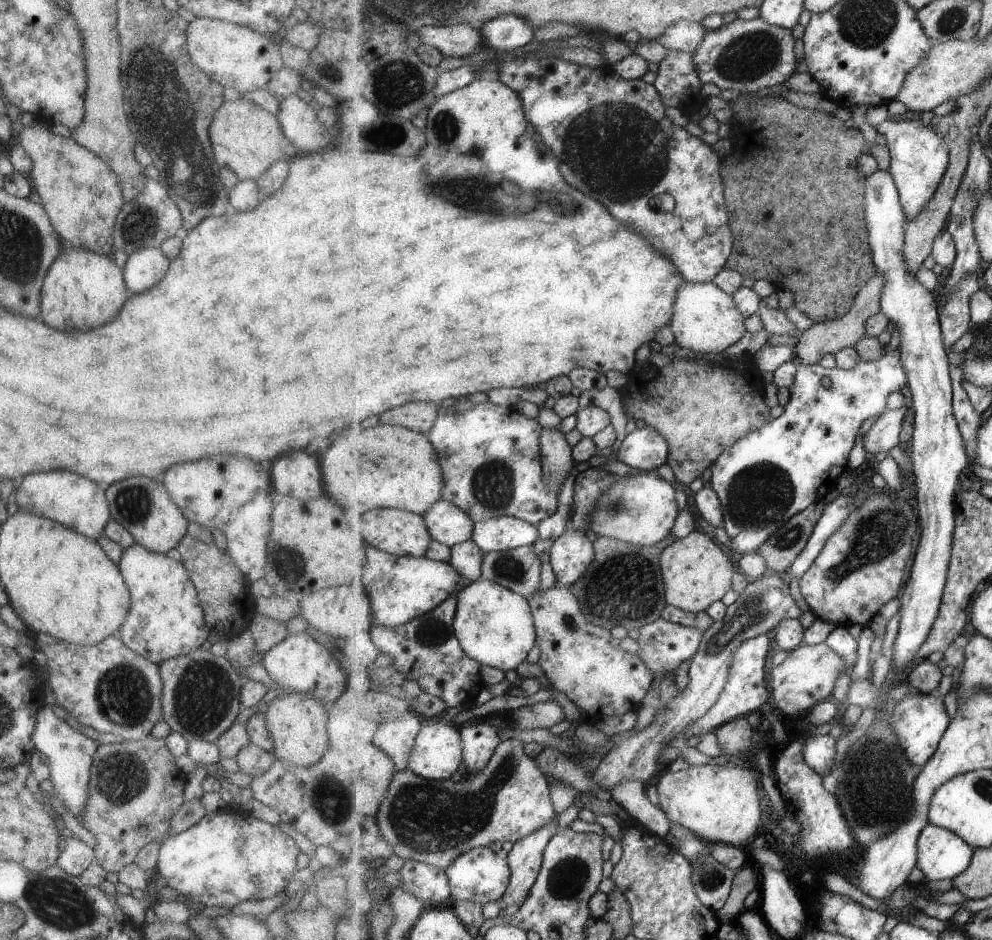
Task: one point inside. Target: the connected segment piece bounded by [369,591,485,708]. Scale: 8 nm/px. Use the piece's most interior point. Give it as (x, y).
(426, 649)

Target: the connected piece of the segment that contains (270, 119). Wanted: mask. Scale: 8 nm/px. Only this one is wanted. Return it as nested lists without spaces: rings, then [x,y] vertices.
[[[243,98],[221,102],[221,106],[215,110],[211,118],[208,137],[219,168],[229,168],[239,181],[257,180],[274,162],[289,161],[299,155],[296,148],[282,133],[276,116]]]

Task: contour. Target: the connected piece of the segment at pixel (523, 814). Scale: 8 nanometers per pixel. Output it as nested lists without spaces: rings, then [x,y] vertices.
[[[504,740],[495,750],[493,758],[486,769],[472,774],[463,781],[455,780],[430,780],[414,774],[409,769],[395,772],[391,780],[390,789],[386,798],[383,798],[379,808],[378,825],[381,835],[394,854],[400,858],[414,860],[449,870],[450,866],[469,850],[487,846],[492,842],[511,842],[513,844],[523,841],[543,829],[551,826],[557,820],[557,810],[553,806],[553,798],[547,776],[539,769],[538,763],[525,752],[525,744],[519,740]]]

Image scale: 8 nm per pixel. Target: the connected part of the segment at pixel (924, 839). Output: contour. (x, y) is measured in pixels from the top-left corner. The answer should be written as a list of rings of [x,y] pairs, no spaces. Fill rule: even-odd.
[[[929,823],[918,840],[918,868],[926,880],[953,879],[969,868],[974,849],[954,831]]]

